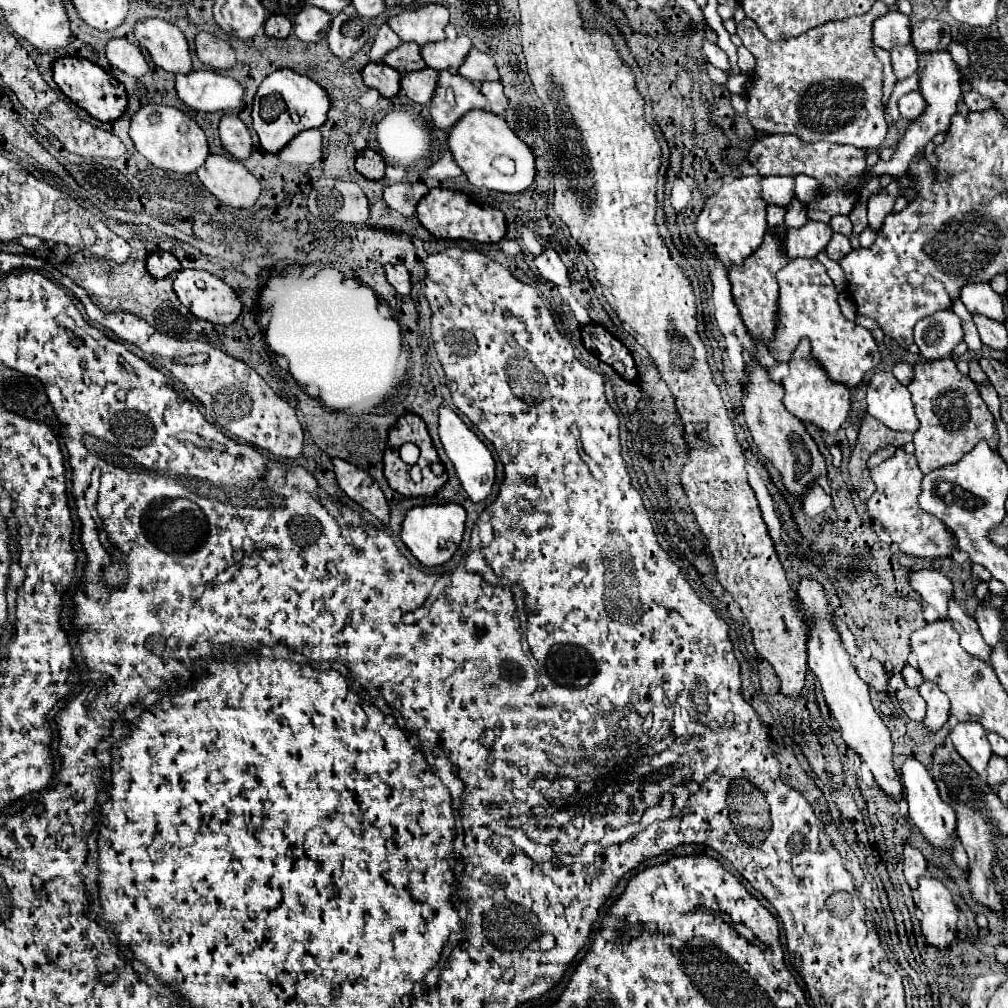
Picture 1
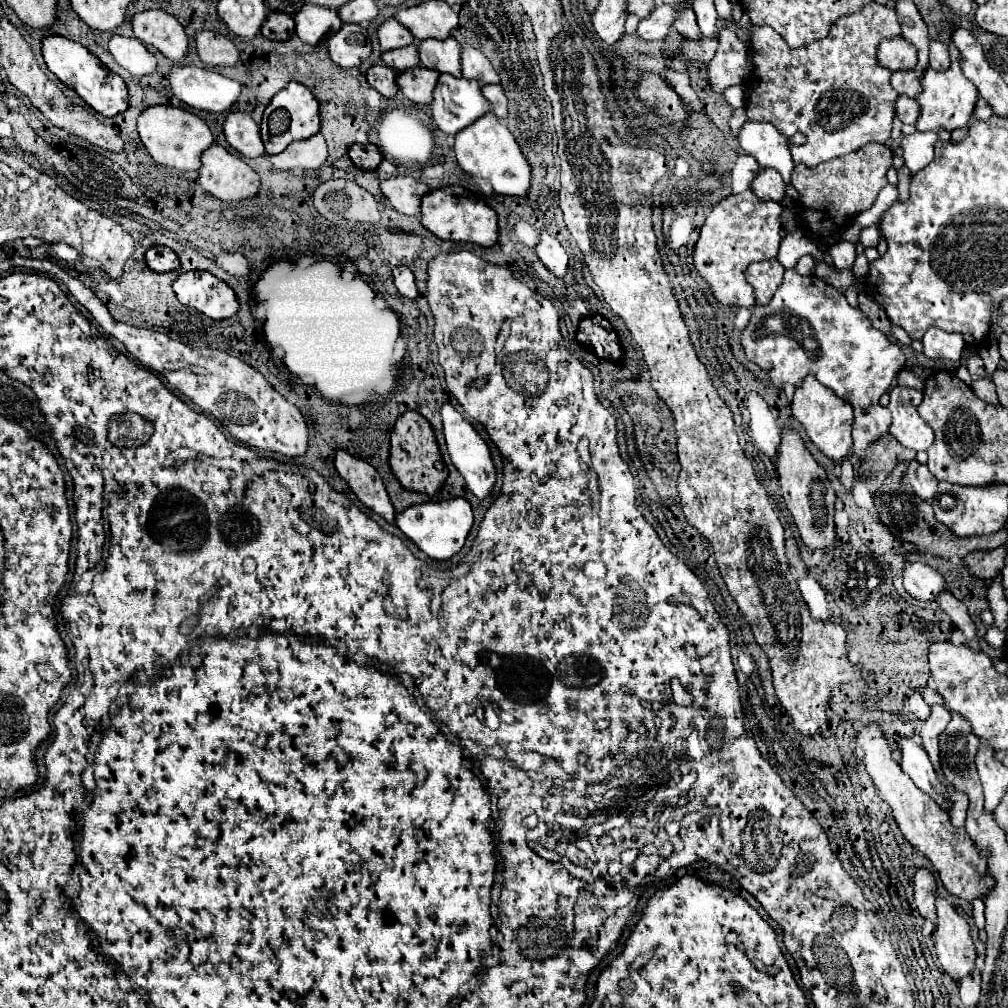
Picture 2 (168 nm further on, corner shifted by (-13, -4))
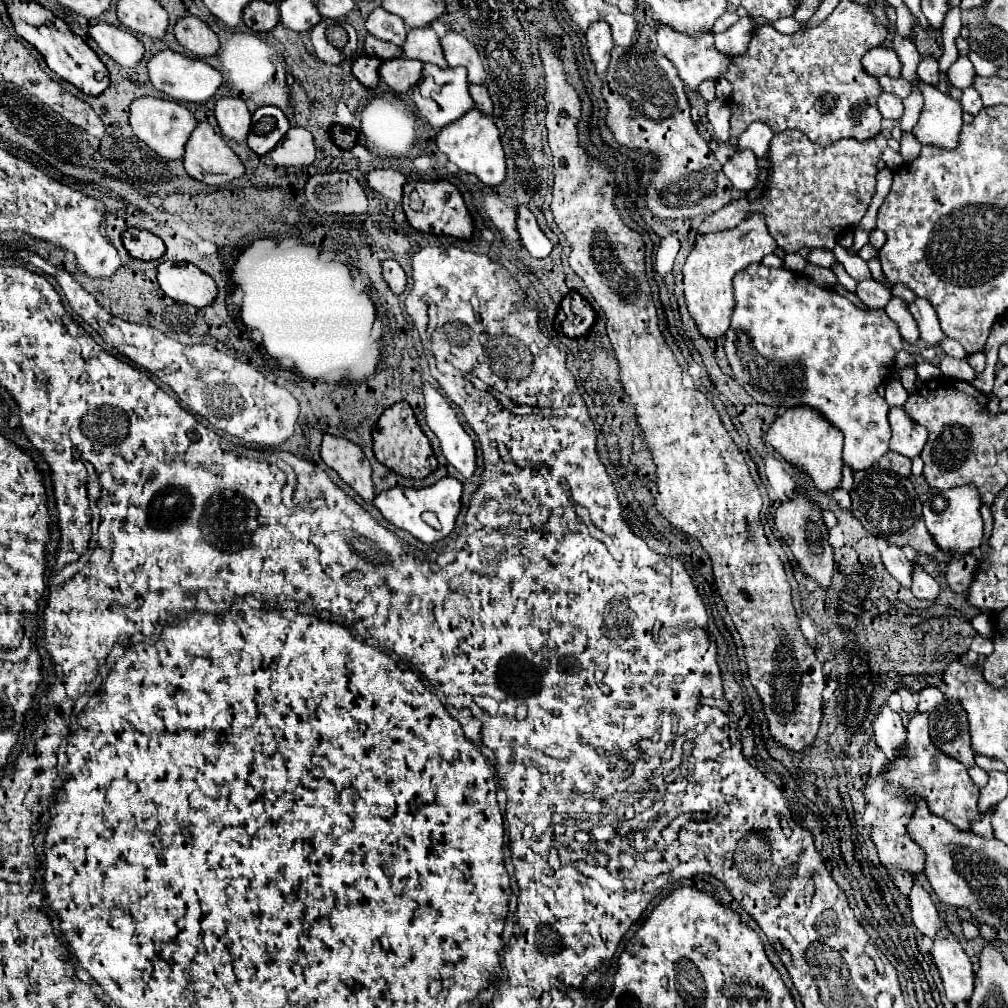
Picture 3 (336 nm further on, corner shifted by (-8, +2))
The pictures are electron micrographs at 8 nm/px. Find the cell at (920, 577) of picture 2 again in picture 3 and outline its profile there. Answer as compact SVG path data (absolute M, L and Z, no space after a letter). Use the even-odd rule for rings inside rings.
M891 544L887 550L881 552L881 562L887 568L887 572L905 588L911 586L911 576L913 576L913 564L905 558L903 550L895 544Z

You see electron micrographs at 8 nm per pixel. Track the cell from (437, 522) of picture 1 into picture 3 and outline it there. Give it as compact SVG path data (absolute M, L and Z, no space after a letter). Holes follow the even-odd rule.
M447 476L447 478L437 480L433 486L419 488L419 490L395 486L395 488L389 488L389 490L377 494L373 504L379 508L379 512L385 516L385 520L389 520L391 524L395 524L401 530L411 532L417 540L431 544L431 542L437 542L437 540L449 536L453 532L457 514L461 510L461 482L457 478ZM423 512L433 512L439 520L439 528L431 528L429 524L425 524L421 518Z

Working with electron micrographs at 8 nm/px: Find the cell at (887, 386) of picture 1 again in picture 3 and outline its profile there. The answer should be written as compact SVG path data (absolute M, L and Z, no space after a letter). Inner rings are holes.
M903 408L889 410L889 424L893 428L889 448L907 458L919 456L927 442L927 430L915 422L911 422L911 418L905 414Z

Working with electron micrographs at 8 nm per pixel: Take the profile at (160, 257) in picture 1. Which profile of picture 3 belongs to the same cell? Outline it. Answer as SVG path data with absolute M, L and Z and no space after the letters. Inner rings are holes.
M127 228L121 232L121 240L125 250L139 260L159 260L165 254L163 240L147 230Z

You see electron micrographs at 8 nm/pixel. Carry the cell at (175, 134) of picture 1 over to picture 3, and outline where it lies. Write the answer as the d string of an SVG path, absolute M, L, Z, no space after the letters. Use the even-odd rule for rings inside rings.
M145 96L145 98L137 98L131 102L131 128L133 128L133 134L141 140L145 140L149 144L149 138L147 138L147 130L167 130L167 132L173 132L173 146L171 146L171 140L163 144L163 136L161 136L161 142L157 144L157 152L163 156L163 158L169 158L169 160L179 160L183 156L183 146L187 142L187 136L191 134L191 130L195 128L195 116L181 104L177 102L171 102L171 100L161 100L161 98L155 98L155 96Z

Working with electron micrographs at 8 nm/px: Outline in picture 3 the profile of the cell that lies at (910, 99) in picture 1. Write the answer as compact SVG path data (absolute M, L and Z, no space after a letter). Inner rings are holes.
M881 92L879 98L877 98L877 108L881 112L883 118L889 118L889 120L899 120L901 114L903 114L903 102L887 92Z

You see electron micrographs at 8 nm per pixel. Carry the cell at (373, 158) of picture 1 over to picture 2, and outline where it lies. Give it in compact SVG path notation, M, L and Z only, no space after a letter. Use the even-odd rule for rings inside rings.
M354 144L348 150L348 156L362 170L376 170L382 162L382 152L374 144L366 144L366 146L364 144Z

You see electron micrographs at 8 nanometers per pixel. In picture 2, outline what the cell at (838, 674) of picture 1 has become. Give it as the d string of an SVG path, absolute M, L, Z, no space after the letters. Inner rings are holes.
M878 724L864 726L862 732L858 732L858 736L856 736L856 744L862 748L866 772L870 774L872 782L876 784L880 796L890 804L900 832L914 848L918 848L932 862L932 866L934 866L934 870L938 870L946 890L952 892L954 896L958 896L962 900L970 900L970 902L974 898L984 898L988 888L992 888L992 884L994 884L994 880L990 876L986 876L986 858L978 854L978 850L974 848L974 842L966 834L966 830L964 828L954 830L948 814L900 770L900 764L892 756L892 748L890 748L888 738L884 736L884 730Z

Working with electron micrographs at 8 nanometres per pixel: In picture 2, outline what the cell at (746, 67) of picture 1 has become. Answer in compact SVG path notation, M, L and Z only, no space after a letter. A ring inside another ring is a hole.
M728 28L720 30L720 44L718 44L718 52L716 56L710 60L710 66L708 66L708 82L712 86L714 92L722 92L724 88L732 86L732 84L744 84L746 76L754 70L754 62L752 62L752 56L750 56L750 48L734 34L730 32Z

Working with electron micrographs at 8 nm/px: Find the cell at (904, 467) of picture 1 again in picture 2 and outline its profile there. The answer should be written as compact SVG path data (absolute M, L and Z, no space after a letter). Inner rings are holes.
M918 460L910 462L910 466L908 466L906 474L900 478L900 482L906 484L906 486L910 486L920 500L932 500L936 496L938 480L928 470L928 466L920 464Z

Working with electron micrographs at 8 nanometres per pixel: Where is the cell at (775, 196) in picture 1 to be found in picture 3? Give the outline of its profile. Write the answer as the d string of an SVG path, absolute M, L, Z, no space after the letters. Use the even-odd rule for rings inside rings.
M737 148L737 152L723 164L721 170L731 180L731 184L743 192L747 192L755 186L757 174L759 174L757 158L747 148Z

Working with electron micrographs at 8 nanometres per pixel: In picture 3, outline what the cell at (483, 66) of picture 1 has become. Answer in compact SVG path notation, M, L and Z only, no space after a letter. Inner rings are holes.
M451 32L441 38L443 54L447 64L453 66L465 66L467 68L467 80L471 84L483 84L485 82L485 70L481 64L481 58L477 54L477 48L461 34Z

